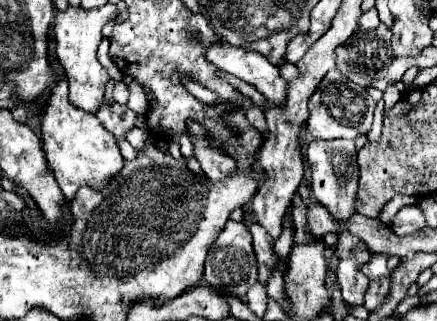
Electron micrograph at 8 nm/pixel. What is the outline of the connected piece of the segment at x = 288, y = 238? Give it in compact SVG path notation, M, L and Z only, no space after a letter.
M292 207L286 211L284 231L282 231L282 235L280 235L278 240L274 243L274 252L279 259L284 259L284 261L286 260L286 257L288 257L290 247L292 247L292 241L294 241L294 237L292 237L292 225L290 225L290 211L292 211Z

